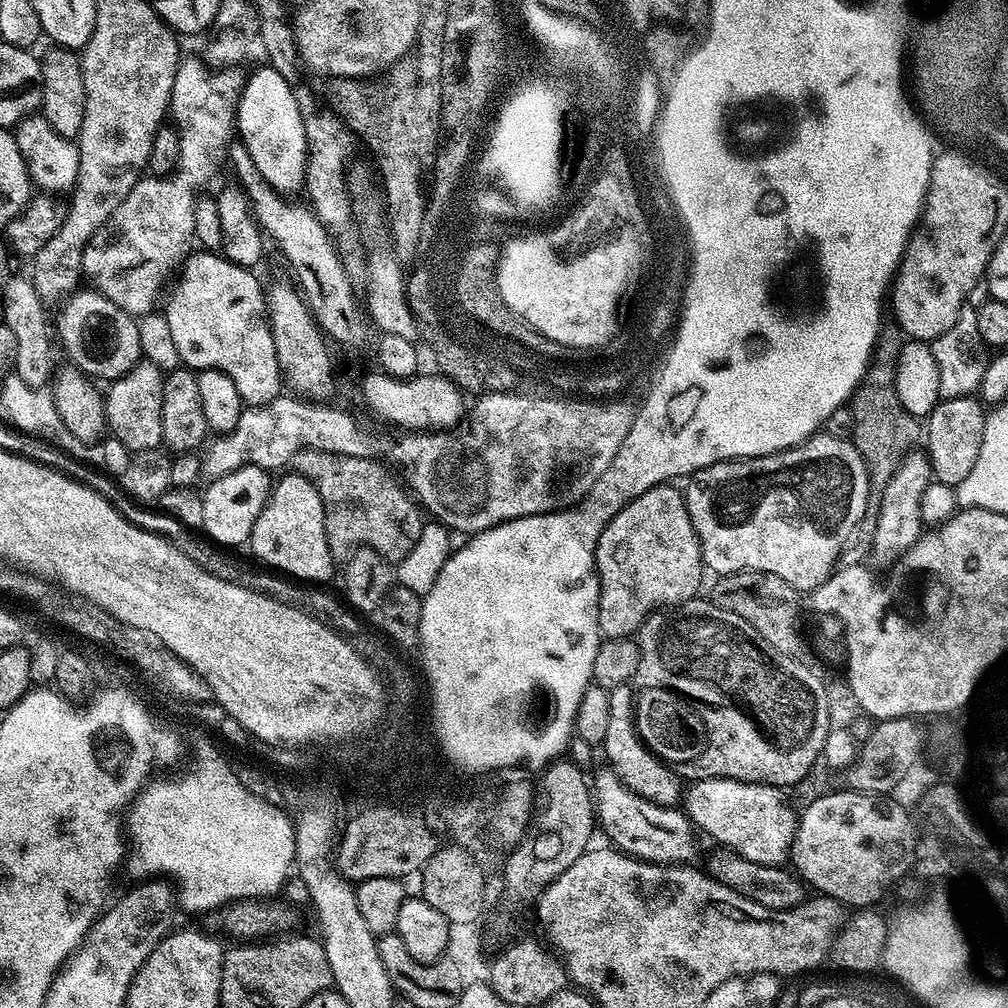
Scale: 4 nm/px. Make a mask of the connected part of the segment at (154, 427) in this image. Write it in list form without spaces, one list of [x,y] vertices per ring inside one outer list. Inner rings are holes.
[[[141,359],[126,374],[122,374],[118,379],[111,381],[107,385],[104,396],[104,418],[106,428],[109,433],[119,442],[125,444],[131,453],[138,450],[150,450],[159,448],[164,444],[162,434],[162,390],[164,389],[165,373],[161,372],[158,366],[154,366],[146,359]]]

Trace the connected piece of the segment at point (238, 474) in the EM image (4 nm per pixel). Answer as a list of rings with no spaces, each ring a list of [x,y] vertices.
[[[247,464],[241,468],[228,470],[224,476],[211,481],[208,489],[202,492],[202,513],[204,512],[204,528],[213,536],[217,545],[244,544],[252,538],[254,522],[258,514],[262,514],[268,502],[270,491],[269,473],[265,469]]]

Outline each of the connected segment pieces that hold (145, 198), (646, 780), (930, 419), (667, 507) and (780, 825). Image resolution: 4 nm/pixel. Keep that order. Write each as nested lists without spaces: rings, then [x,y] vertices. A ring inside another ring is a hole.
[[[199,55],[181,59],[176,65],[170,105],[171,119],[176,119],[174,127],[180,134],[176,167],[166,176],[141,178],[86,246],[82,272],[92,283],[89,285],[133,317],[157,307],[156,295],[168,271],[193,251],[196,188],[206,187],[215,178],[220,160],[222,164],[228,145],[233,143],[236,103],[246,79],[240,71],[239,67],[210,71]]]
[[[631,683],[619,684],[611,688],[608,693],[610,726],[606,729],[602,751],[608,755],[609,762],[607,763],[616,773],[617,778],[642,799],[659,805],[675,805],[682,796],[681,781],[675,771],[641,740],[634,723],[634,691],[632,692],[632,688]]]
[[[975,395],[941,399],[933,407],[926,417],[922,436],[926,444],[928,440],[926,455],[935,483],[955,486],[962,482],[962,478],[966,478],[966,474],[970,474],[970,469],[978,458],[978,450],[982,446],[985,415],[985,407]]]
[[[665,482],[638,494],[602,530],[594,549],[594,571],[600,578],[598,626],[601,637],[628,638],[639,633],[641,624],[653,612],[665,606],[685,604],[693,599],[700,588],[700,579],[706,575],[704,560],[700,556],[700,540],[688,513],[688,504],[681,489]]]
[[[715,776],[693,780],[682,796],[682,808],[701,832],[717,840],[725,849],[737,852],[742,858],[759,864],[783,865],[787,859],[797,813],[780,804],[780,796],[770,784],[751,784],[748,780],[731,780]]]

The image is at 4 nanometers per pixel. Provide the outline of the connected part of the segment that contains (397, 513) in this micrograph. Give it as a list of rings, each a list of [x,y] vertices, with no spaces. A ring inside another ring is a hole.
[[[304,448],[298,454],[294,454],[291,467],[302,478],[312,481],[318,490],[318,498],[322,498],[326,542],[330,546],[333,557],[340,558],[344,555],[347,557],[355,553],[358,548],[368,548],[384,557],[385,561],[399,562],[402,558],[406,558],[406,554],[410,554],[410,550],[414,550],[414,542],[418,542],[426,523],[421,505],[381,461],[370,458],[350,458],[350,454],[330,454],[326,450]]]

